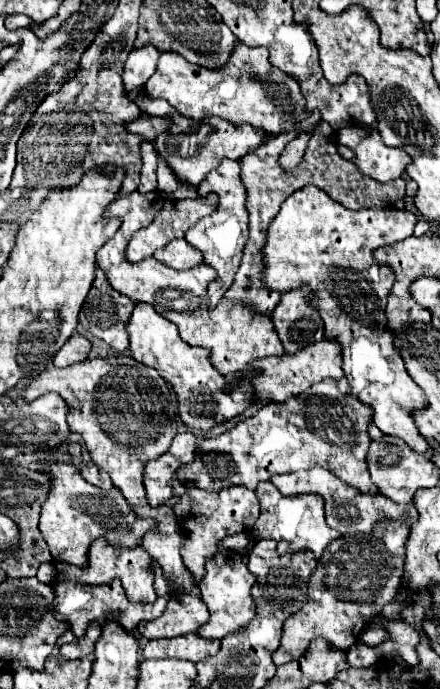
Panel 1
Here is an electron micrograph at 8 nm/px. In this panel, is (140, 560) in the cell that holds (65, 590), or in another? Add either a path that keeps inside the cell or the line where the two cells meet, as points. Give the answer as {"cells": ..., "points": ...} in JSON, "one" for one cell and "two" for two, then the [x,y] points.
{"cells":"two","points":[[67,579],[71,581],[86,583],[89,585],[102,585],[110,583],[112,580],[120,579],[123,586],[123,591],[126,591],[127,596]]}

